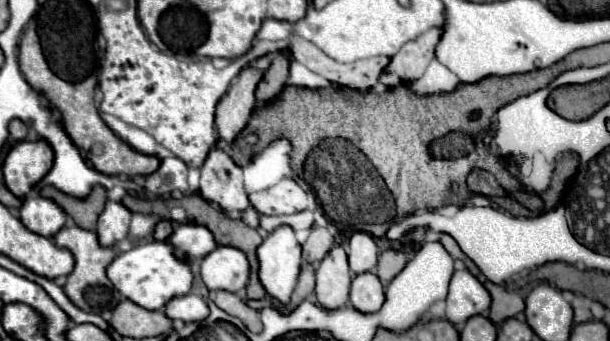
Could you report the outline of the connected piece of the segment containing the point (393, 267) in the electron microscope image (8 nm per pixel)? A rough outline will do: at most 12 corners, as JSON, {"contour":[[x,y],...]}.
{"contour":[[399,250],[379,256],[377,276],[387,286],[407,264]]}

